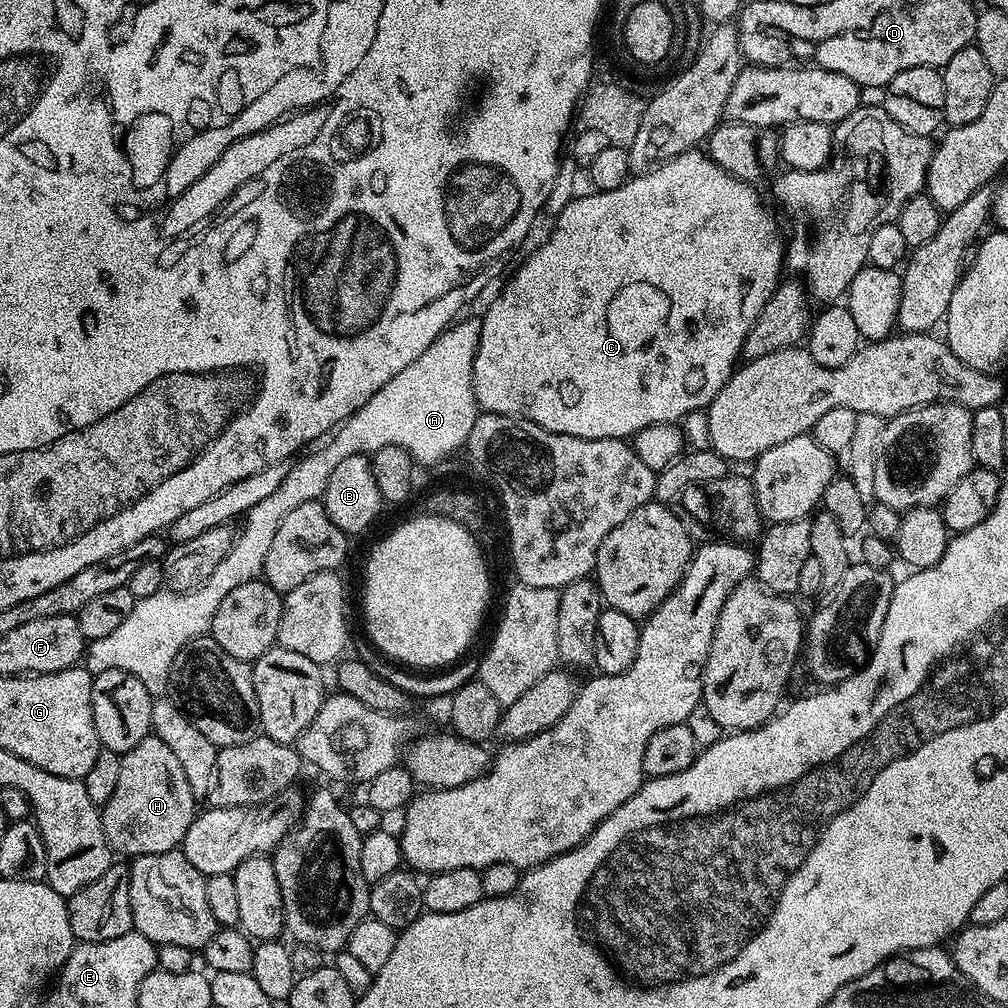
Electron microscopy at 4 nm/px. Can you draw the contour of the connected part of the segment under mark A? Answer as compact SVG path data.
M460 318L449 324L441 336L434 338L434 342L430 342L430 346L422 350L422 358L414 358L414 362L410 362L410 366L406 366L402 374L394 374L394 378L390 378L390 382L386 382L386 386L382 386L382 390L378 390L378 394L374 394L374 398L370 398L366 406L362 406L331 433L330 439L324 442L329 444L321 443L319 445L321 448L317 452L312 452L309 456L301 455L292 464L290 474L282 478L278 490L274 490L274 494L269 494L263 502L258 502L258 506L254 506L254 510L250 510L247 516L243 517L244 529L235 533L230 554L226 554L224 561L214 569L214 574L210 574L210 578L206 578L201 588L195 588L193 592L161 590L150 594L150 598L137 600L134 610L130 610L130 615L111 634L106 634L106 638L87 641L83 667L93 676L106 670L122 670L126 674L134 674L134 678L138 678L138 682L146 686L146 690L153 698L163 697L169 691L168 675L174 658L178 658L178 650L182 650L186 642L205 635L211 629L214 614L218 611L222 598L226 598L230 590L242 586L242 582L257 579L263 573L266 554L274 542L278 526L282 526L282 518L286 518L290 510L302 506L302 502L320 500L326 490L326 482L330 482L330 474L334 474L342 458L371 454L382 450L382 446L402 446L402 450L409 452L417 465L436 464L439 460L446 459L448 455L456 454L459 448L464 446L467 434L474 426L478 415L472 379L474 358L480 341L480 320L464 319Z

